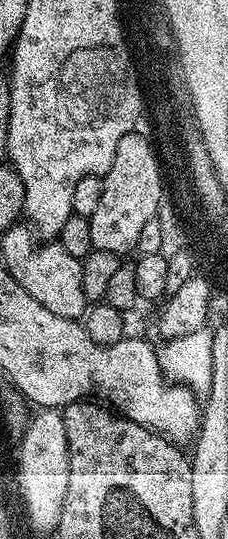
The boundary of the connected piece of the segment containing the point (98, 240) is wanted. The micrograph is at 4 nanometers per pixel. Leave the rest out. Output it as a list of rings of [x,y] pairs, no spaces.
[[[141,131],[124,135],[124,139],[116,143],[112,167],[108,167],[102,177],[100,204],[89,217],[95,249],[119,255],[126,255],[129,249],[137,250],[140,230],[163,208],[162,189],[164,193],[164,169],[151,138],[146,138]]]

